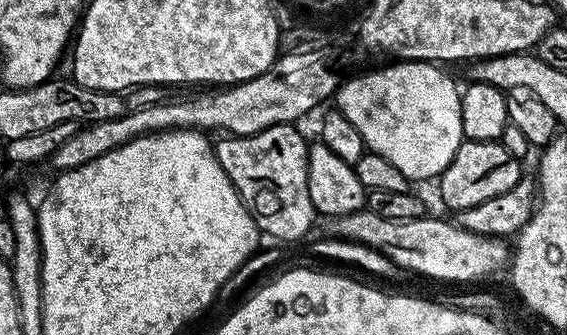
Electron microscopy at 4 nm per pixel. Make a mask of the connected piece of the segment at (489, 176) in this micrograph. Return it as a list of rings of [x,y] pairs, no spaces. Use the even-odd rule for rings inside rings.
[[[466,140],[458,146],[450,166],[438,177],[440,200],[453,213],[478,206],[478,202],[487,202],[489,198],[498,198],[506,194],[522,179],[521,161],[506,146],[494,140]]]

